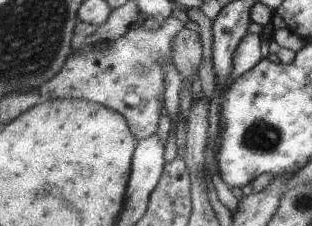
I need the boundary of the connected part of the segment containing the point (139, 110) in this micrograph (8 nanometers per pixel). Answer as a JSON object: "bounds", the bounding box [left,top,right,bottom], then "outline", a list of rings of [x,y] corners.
{"bounds":[41,16,184,141],"outline":[[[174,16],[163,23],[165,25],[161,25],[157,31],[151,31],[136,21],[124,35],[111,42],[111,47],[105,51],[73,52],[65,67],[41,86],[41,95],[45,99],[73,97],[97,101],[124,115],[139,141],[149,139],[155,135],[161,121],[163,65],[172,63],[173,45],[177,34],[184,29],[183,23]]]}

